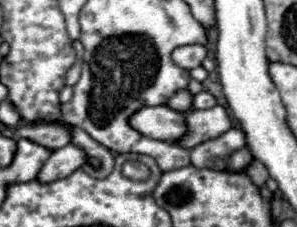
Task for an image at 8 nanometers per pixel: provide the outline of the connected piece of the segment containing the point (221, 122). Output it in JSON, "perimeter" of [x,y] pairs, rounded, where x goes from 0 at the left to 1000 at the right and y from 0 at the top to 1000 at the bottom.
{"perimeter":[[[731,458],[697,485],[657,485],[630,502],[630,590],[596,608],[582,634],[643,661],[677,626],[737,608],[771,564],[778,564],[778,520],[758,467]]]}

